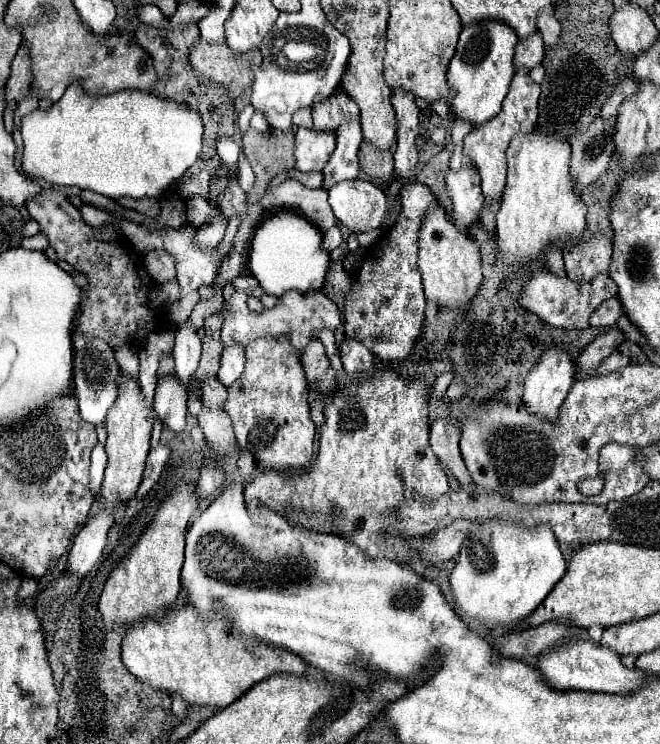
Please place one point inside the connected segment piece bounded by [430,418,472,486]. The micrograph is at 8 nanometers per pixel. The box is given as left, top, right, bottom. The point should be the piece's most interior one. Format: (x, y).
(444, 437)

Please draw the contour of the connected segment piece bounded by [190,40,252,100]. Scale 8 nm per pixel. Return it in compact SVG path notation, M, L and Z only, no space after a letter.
M198 40L190 50L190 64L202 74L202 78L224 84L234 100L252 84L252 78L242 72L240 62L226 46L226 40L216 44Z

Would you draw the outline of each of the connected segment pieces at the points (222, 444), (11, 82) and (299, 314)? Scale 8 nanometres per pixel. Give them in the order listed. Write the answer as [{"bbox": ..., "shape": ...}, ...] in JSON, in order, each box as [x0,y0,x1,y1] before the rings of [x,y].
[{"bbox":[198,406,236,460],"shape":[[[204,406],[198,416],[198,424],[204,432],[204,438],[214,448],[218,460],[234,454],[236,438],[232,432],[232,422],[230,422],[230,416],[222,408]]]},{"bbox":[6,44,32,102],"shape":[[[22,44],[14,62],[12,62],[12,74],[6,82],[6,102],[20,102],[32,86],[32,70],[30,70],[30,52],[28,46]]]},{"bbox":[220,290,340,352],"shape":[[[290,290],[278,298],[278,304],[274,308],[270,308],[270,310],[264,308],[262,312],[250,312],[246,306],[246,294],[234,292],[230,302],[224,302],[220,314],[222,314],[222,344],[224,346],[232,346],[232,344],[246,346],[248,342],[252,342],[254,338],[260,338],[260,336],[288,334],[292,344],[302,352],[306,348],[308,340],[314,338],[314,334],[320,328],[326,326],[326,328],[336,330],[340,324],[340,310],[330,298],[324,296],[324,292],[302,294],[298,290]]]}]

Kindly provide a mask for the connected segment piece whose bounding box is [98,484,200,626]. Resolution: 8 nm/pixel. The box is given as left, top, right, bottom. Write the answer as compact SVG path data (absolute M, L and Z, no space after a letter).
M194 484L176 486L174 492L160 504L152 522L134 544L132 552L118 562L104 584L98 610L108 626L138 622L142 618L154 616L158 610L166 610L176 602L180 590L180 570L184 562L186 526L198 504L200 500L196 496Z

